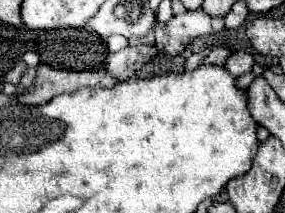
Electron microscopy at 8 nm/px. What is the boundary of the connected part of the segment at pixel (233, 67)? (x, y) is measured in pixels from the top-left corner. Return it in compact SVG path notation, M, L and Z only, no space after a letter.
M244 50L234 52L234 54L226 60L226 64L224 64L224 68L226 68L234 78L250 72L252 66L254 66L254 58L252 58L252 54L248 54L248 52L244 52Z

